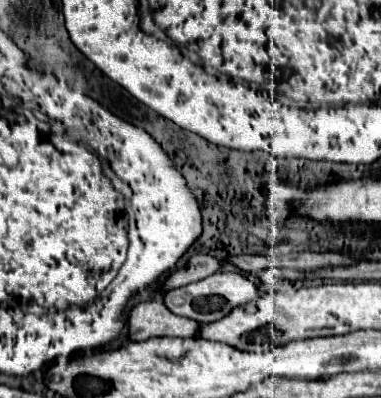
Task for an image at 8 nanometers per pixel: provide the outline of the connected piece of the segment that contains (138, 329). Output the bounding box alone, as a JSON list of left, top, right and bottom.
[127,301,199,341]

